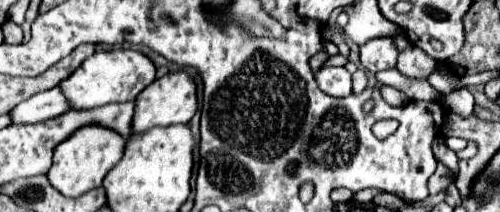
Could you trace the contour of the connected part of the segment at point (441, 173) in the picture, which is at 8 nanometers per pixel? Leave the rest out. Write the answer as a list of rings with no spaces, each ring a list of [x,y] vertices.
[[[438,164],[438,168],[436,168],[436,174],[432,174],[432,178],[430,178],[430,182],[428,182],[430,196],[438,194],[440,190],[446,190],[446,186],[448,186],[448,184],[452,184],[452,182],[454,182],[454,180],[448,176],[448,170],[446,170],[446,166]]]

